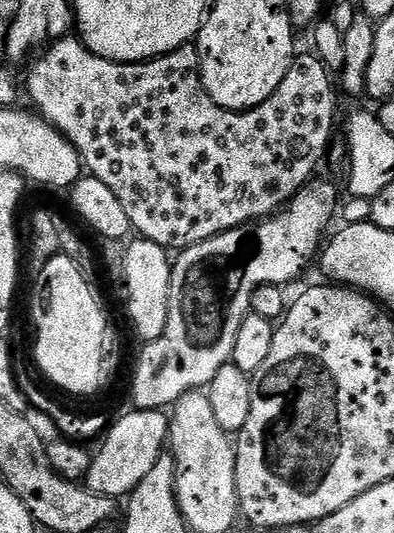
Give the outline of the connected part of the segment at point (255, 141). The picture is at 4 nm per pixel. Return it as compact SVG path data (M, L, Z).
M63 37L53 40L53 42L51 42L49 46L47 46L45 50L39 54L42 56L40 56L39 59L31 65L30 76L27 77L26 83L24 79L24 87L26 91L27 89L30 90L30 99L35 103L36 106L38 106L35 107L37 114L41 115L42 118L50 124L50 126L57 129L59 133L61 133L64 138L68 139L70 144L77 149L78 156L82 158L85 170L89 172L93 178L104 181L104 185L108 185L108 189L112 189L112 193L116 193L116 198L119 199L120 205L124 205L124 213L128 213L128 221L130 222L131 228L133 228L135 232L138 231L137 234L141 236L141 238L152 241L161 247L165 247L167 249L173 249L173 247L178 247L177 249L185 249L191 247L192 245L196 245L200 241L208 241L208 237L212 237L213 235L219 235L225 231L231 231L233 227L244 227L248 223L256 223L275 214L275 212L277 212L279 209L285 208L286 204L294 198L294 194L298 192L299 189L306 186L307 183L311 182L311 180L315 178L316 172L314 172L314 170L317 169L318 162L325 157L326 146L328 146L330 143L330 134L332 134L334 131L334 114L336 114L338 111L339 92L336 90L335 80L334 83L332 80L330 80L330 78L332 78L330 68L318 58L317 54L309 54L310 55L302 55L302 53L295 54L294 60L290 62L288 73L284 77L284 81L280 81L280 85L276 89L276 93L272 93L272 97L268 97L268 101L264 101L259 107L254 107L250 111L229 111L220 105L216 105L212 101L212 97L208 97L208 93L202 84L202 76L198 73L198 49L197 46L194 45L187 45L185 47L181 47L180 49L176 49L172 53L162 55L159 59L145 59L145 61L142 63L117 63L111 59L105 59L99 55L92 54L91 51L84 46L81 38Z

